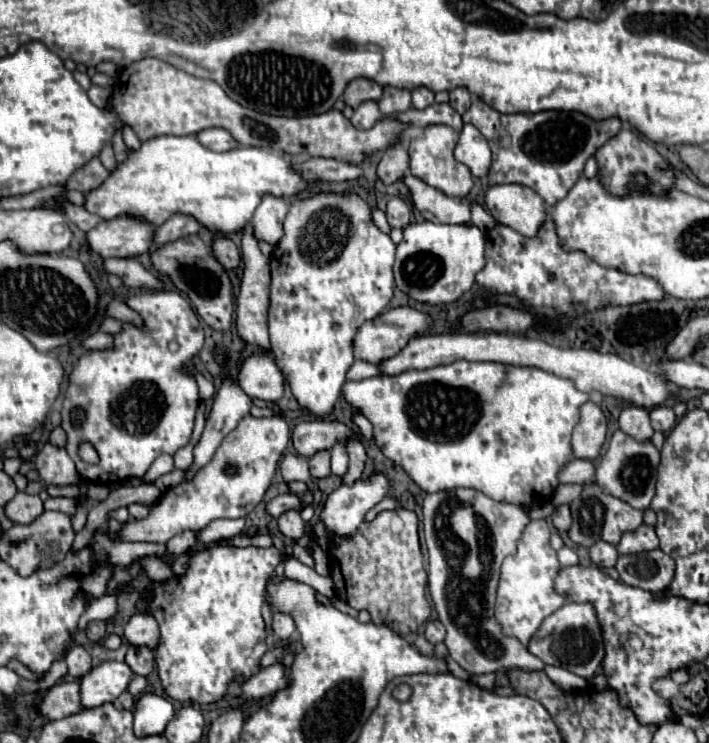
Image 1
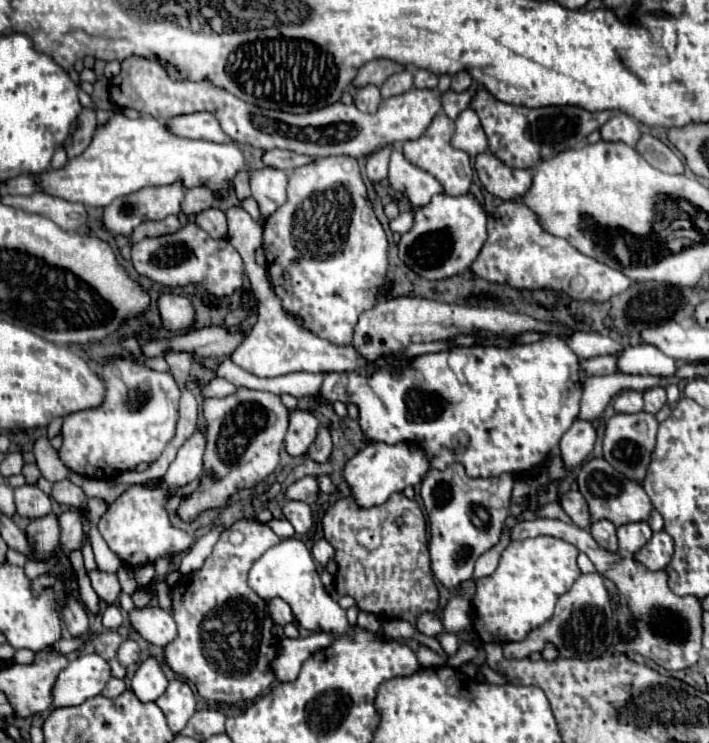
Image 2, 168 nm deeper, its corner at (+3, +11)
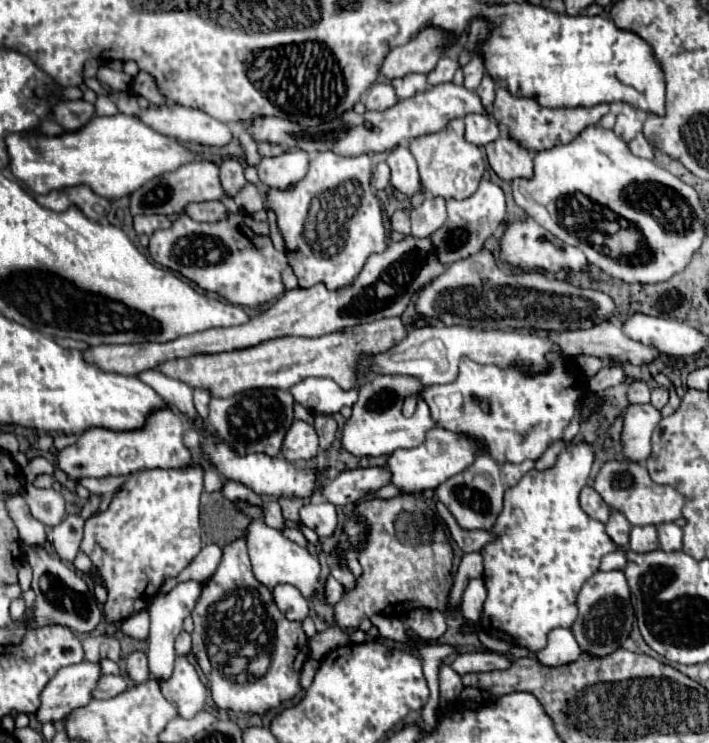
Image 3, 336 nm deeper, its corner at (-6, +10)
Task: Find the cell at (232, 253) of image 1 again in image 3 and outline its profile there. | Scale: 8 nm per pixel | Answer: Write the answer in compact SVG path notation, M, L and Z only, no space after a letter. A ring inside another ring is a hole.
M199 202L189 204L185 210L193 220L199 222L221 222L221 218L229 216L229 210L221 202Z

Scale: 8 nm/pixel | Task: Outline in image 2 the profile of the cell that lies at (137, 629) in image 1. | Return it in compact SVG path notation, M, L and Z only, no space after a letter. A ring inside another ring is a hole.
M126 593L120 595L120 605L124 607L124 611L128 611L128 619L130 619L132 627L152 645L166 647L168 643L172 643L176 639L176 635L178 635L176 623L172 619L172 615L168 615L160 607L138 609L138 607L134 607L130 595L126 595Z

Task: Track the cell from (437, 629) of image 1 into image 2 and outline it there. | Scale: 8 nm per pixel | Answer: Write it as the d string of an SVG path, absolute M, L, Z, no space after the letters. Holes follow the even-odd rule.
M422 613L416 621L416 629L424 635L430 635L430 637L438 637L442 633L442 621L436 613Z

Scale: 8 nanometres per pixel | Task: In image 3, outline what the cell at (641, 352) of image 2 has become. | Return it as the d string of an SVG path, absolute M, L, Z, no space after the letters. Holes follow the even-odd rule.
M603 366L603 368L589 380L589 388L591 388L593 392L603 392L603 390L607 390L607 388L611 388L611 386L619 386L623 380L625 380L623 368L619 368L619 366L613 366L613 368Z

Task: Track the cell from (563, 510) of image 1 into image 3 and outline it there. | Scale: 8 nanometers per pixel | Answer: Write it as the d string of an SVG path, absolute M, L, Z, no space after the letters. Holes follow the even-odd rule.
M585 486L579 494L579 504L583 508L583 512L599 522L607 522L609 520L609 506L603 502L603 498L591 488Z

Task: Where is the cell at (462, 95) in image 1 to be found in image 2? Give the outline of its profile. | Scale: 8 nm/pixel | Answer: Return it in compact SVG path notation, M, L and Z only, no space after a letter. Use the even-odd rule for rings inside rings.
M460 71L460 73L454 73L452 75L452 89L454 91L464 91L464 89L468 89L472 85L472 77L466 73L466 71Z

